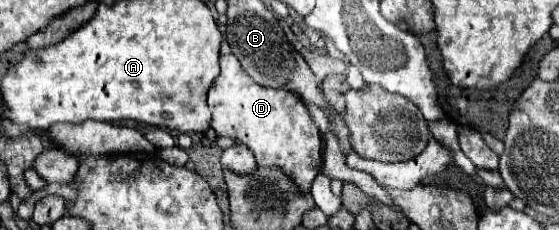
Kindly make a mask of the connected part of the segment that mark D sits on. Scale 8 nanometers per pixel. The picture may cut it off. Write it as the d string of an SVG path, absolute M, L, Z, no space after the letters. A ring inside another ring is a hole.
M221 54L219 62L221 74L207 94L207 104L213 114L211 128L217 136L233 136L237 144L249 146L259 166L281 166L297 182L301 192L309 192L323 162L323 142L303 100L293 92L265 88L253 82L235 54Z

